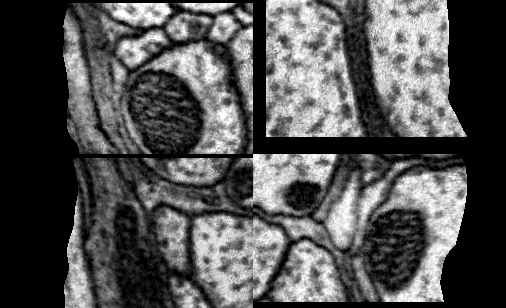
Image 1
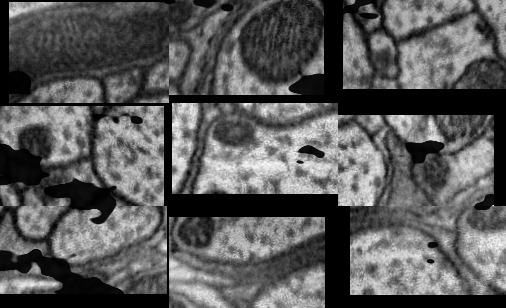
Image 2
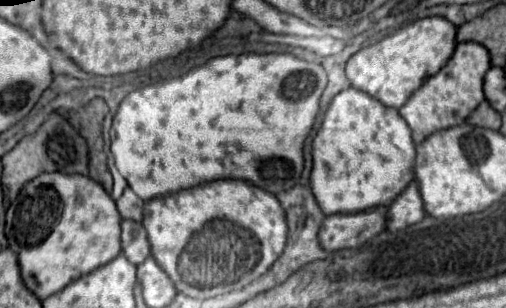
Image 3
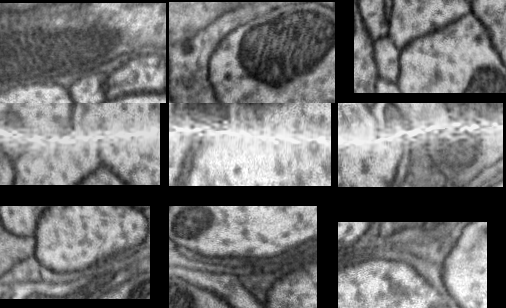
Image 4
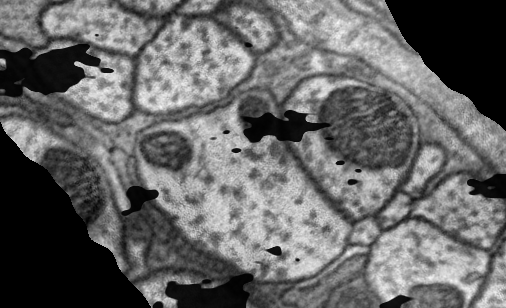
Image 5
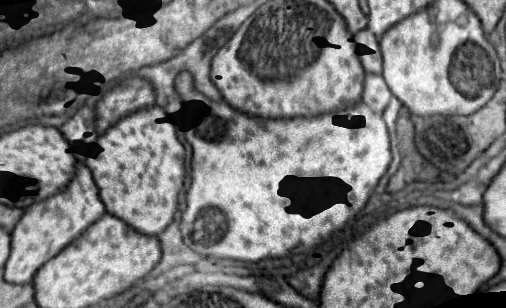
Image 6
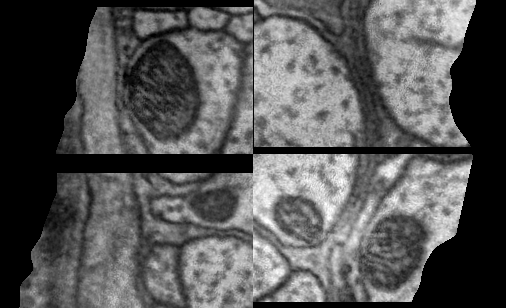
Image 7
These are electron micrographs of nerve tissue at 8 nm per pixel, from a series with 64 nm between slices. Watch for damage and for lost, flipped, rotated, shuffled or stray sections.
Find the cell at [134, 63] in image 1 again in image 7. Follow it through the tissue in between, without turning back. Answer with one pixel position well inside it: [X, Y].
[146, 22]

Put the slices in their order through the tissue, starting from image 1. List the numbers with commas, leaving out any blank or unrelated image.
1, 2, 3, 4, 5, 6, 7

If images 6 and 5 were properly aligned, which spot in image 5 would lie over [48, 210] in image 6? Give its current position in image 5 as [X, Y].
[106, 7]

